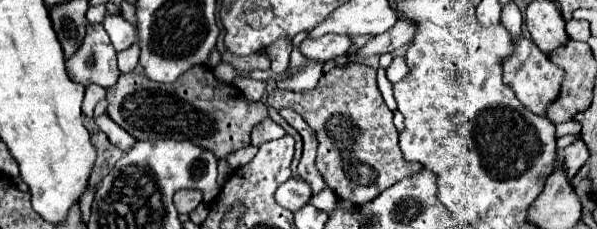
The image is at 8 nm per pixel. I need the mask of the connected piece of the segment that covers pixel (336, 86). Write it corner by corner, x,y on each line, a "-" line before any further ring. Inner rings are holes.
349,63
325,73
319,79
317,89
309,93
275,89
269,93
267,101
277,111
283,107
295,109
307,125
313,127
319,141
317,171
341,199
349,199
359,205
369,203
393,183
421,169
415,161
405,161
397,145
393,113
377,89
377,69
373,67
-
317,91
321,93
317,95

